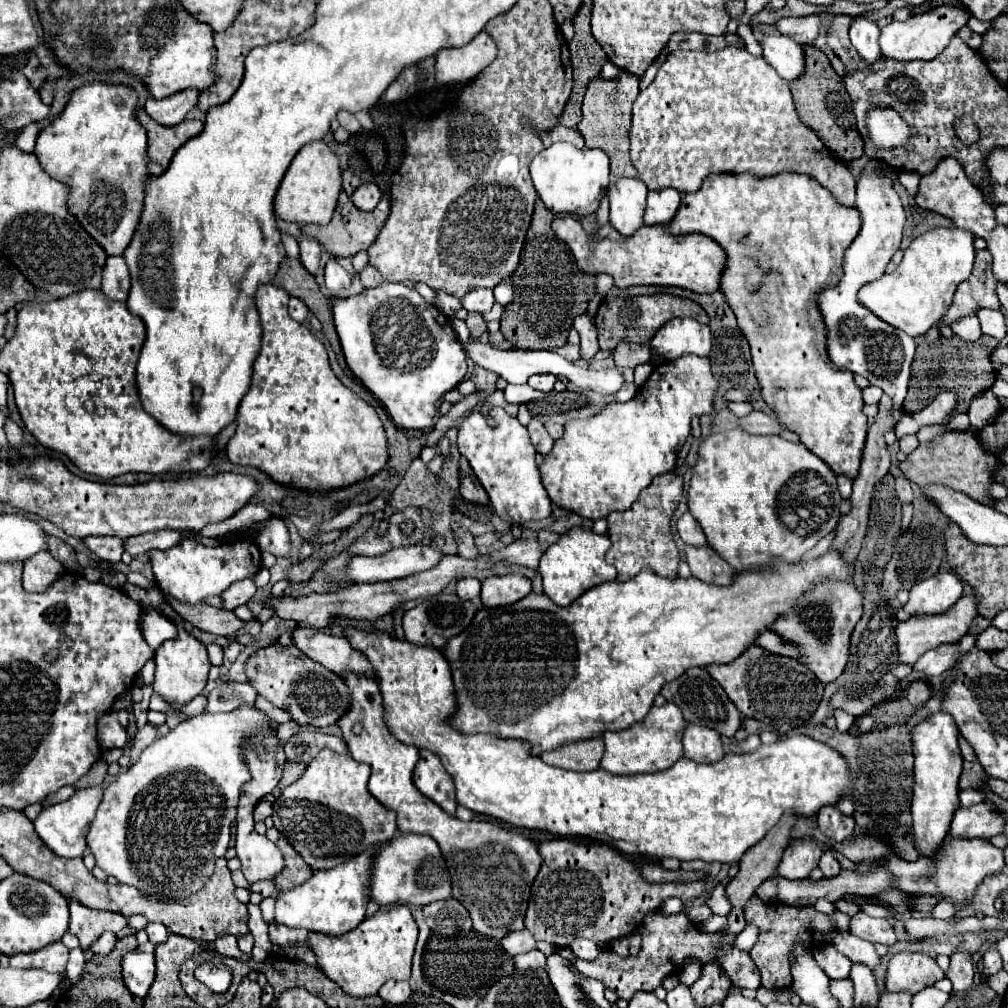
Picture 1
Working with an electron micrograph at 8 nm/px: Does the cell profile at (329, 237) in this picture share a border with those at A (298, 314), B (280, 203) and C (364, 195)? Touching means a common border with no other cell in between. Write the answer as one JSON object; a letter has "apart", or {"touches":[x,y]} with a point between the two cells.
{"A":"apart","B":{"touches":[331,217]},"C":{"touches":[360,208]}}

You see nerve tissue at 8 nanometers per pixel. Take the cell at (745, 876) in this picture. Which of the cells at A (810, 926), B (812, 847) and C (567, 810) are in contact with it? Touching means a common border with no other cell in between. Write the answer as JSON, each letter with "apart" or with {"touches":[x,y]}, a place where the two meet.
{"A":{"touches":[744,908]},"B":{"touches":[781,856]},"C":{"touches":[769,831]}}

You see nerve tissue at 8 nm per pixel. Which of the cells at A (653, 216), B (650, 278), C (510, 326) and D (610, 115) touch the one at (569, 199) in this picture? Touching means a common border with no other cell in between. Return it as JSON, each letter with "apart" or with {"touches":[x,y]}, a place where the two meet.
{"A":"apart","B":{"touches":[567,213]},"C":{"touches":[545,206]},"D":{"touches":[605,154]}}

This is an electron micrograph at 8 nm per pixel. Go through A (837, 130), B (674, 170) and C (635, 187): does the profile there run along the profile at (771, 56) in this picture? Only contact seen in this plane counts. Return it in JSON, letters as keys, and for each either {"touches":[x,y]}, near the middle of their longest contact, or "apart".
{"A":{"touches":[804,68]},"B":{"touches":[774,68]},"C":"apart"}

